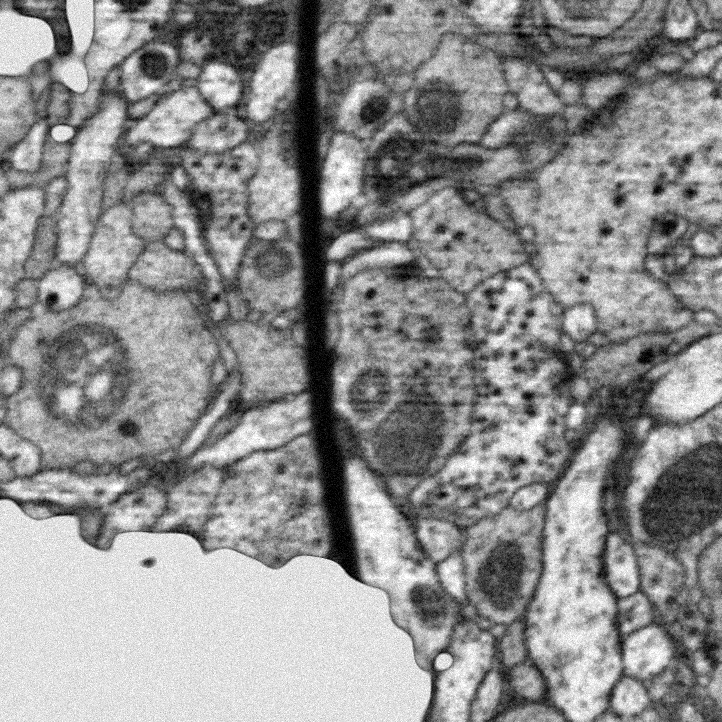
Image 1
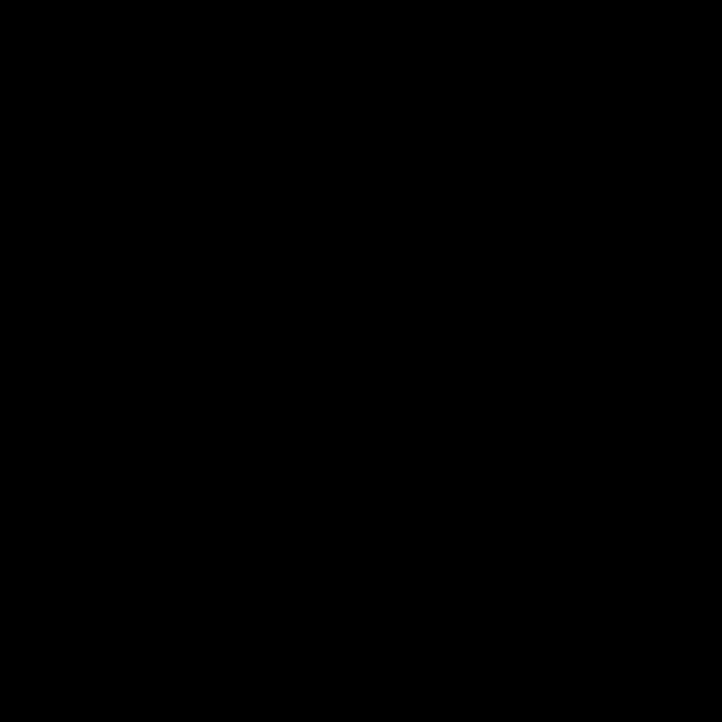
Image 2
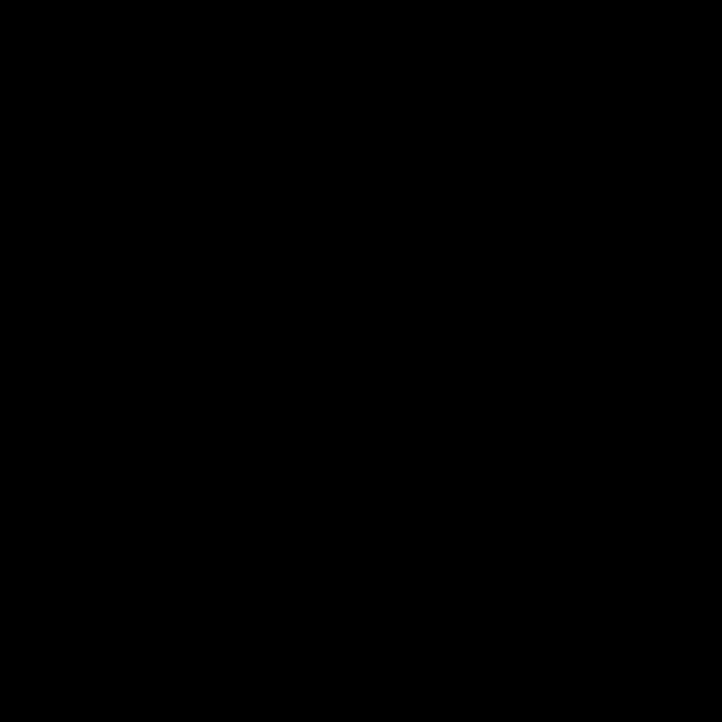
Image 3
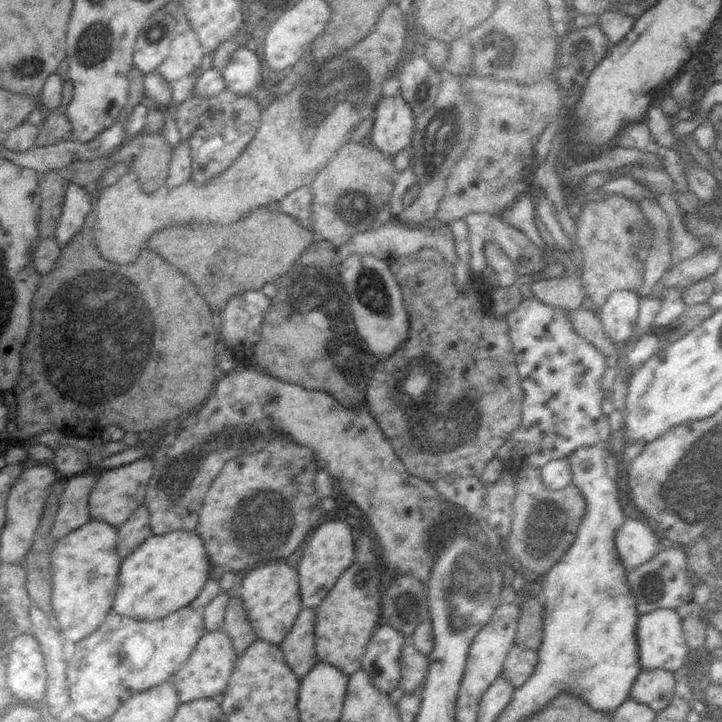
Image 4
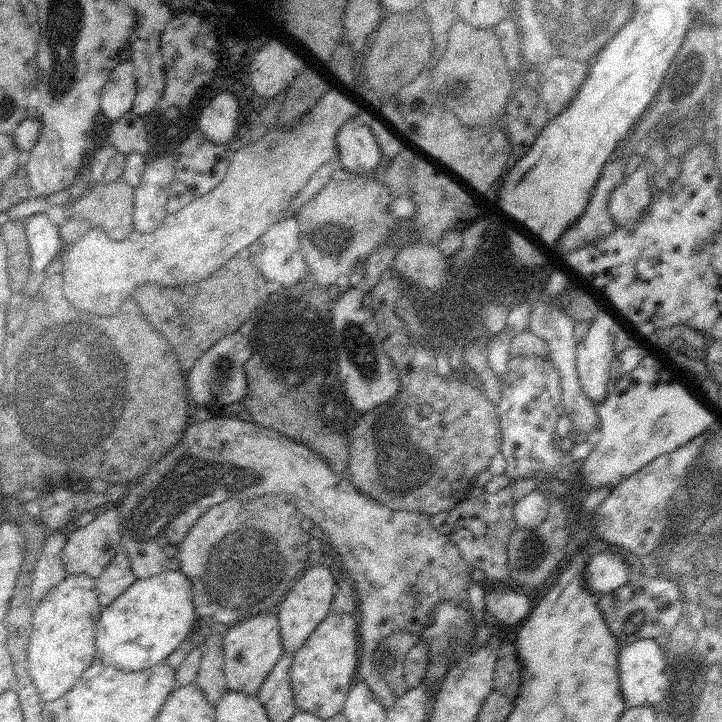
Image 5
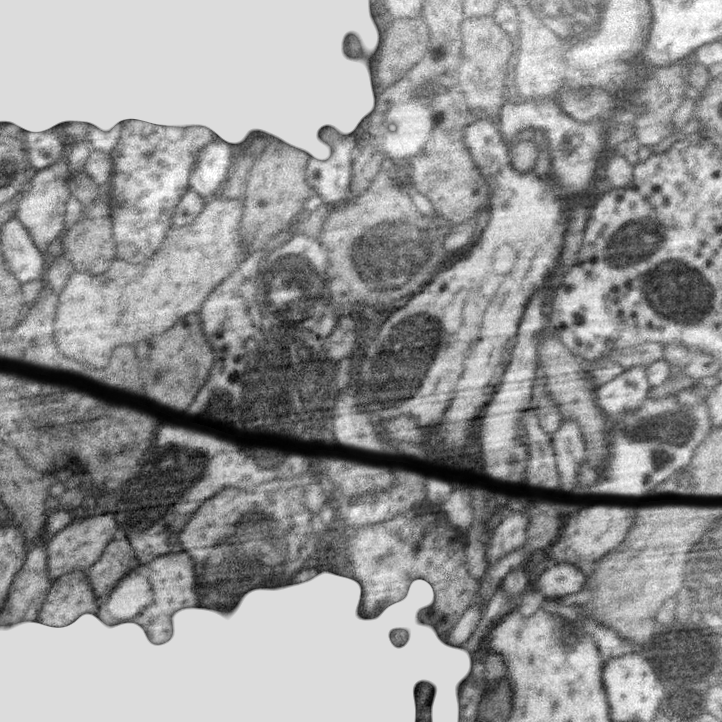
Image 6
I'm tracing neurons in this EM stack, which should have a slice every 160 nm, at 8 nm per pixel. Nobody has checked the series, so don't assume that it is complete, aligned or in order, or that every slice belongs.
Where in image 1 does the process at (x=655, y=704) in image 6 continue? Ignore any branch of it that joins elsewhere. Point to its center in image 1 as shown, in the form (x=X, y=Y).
(x=647, y=652)

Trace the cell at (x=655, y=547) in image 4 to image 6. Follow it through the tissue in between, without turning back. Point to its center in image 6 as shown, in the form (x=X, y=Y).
(x=556, y=582)

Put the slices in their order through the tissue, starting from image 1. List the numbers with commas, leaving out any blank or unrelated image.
1, 4, 5, 6

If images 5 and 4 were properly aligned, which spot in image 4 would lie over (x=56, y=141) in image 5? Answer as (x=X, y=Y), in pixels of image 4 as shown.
(x=87, y=96)

